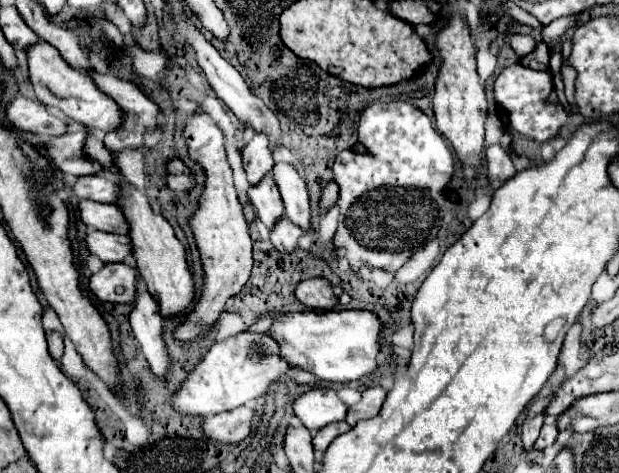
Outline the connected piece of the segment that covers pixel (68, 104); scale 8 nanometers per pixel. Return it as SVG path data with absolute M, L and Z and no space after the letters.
M39 42L39 46L33 46L27 50L27 62L29 62L29 76L35 88L37 98L53 108L59 108L69 120L79 122L83 126L89 126L97 132L111 132L117 130L123 124L123 110L117 106L115 100L111 100L107 94L103 94L93 78L89 74L83 74L69 66L57 48L53 48L47 42Z

